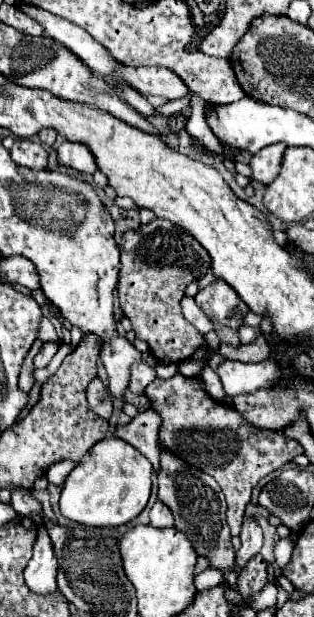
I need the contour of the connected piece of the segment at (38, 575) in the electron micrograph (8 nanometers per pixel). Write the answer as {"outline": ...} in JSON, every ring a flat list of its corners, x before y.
{"outline":[[39,527,37,541,33,547,33,557,25,569,25,583,33,593,49,595,57,591,57,559,53,553,53,543,45,527]]}

